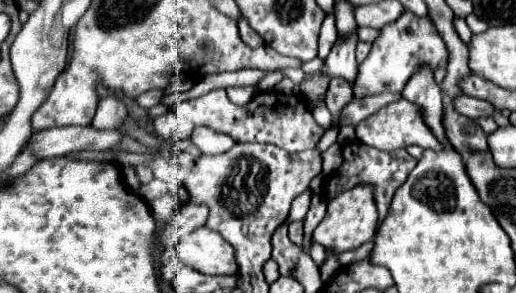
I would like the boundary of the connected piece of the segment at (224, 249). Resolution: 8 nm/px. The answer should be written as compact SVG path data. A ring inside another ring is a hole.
M207 227L191 231L177 247L177 255L189 267L205 275L237 275L233 247Z

